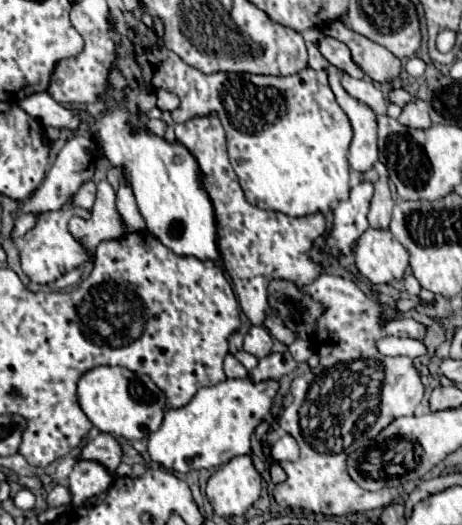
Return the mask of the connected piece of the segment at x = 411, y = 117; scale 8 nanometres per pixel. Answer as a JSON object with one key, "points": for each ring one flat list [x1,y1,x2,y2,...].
{"points":[[416,95,402,107,402,113,398,117,402,125,410,125,416,129,426,129,430,127,430,117,428,117,428,105,418,99]]}

